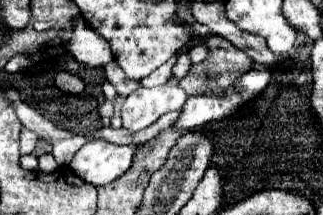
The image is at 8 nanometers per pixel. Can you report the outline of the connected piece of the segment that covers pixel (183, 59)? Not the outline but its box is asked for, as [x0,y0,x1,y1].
[174,53,192,79]

